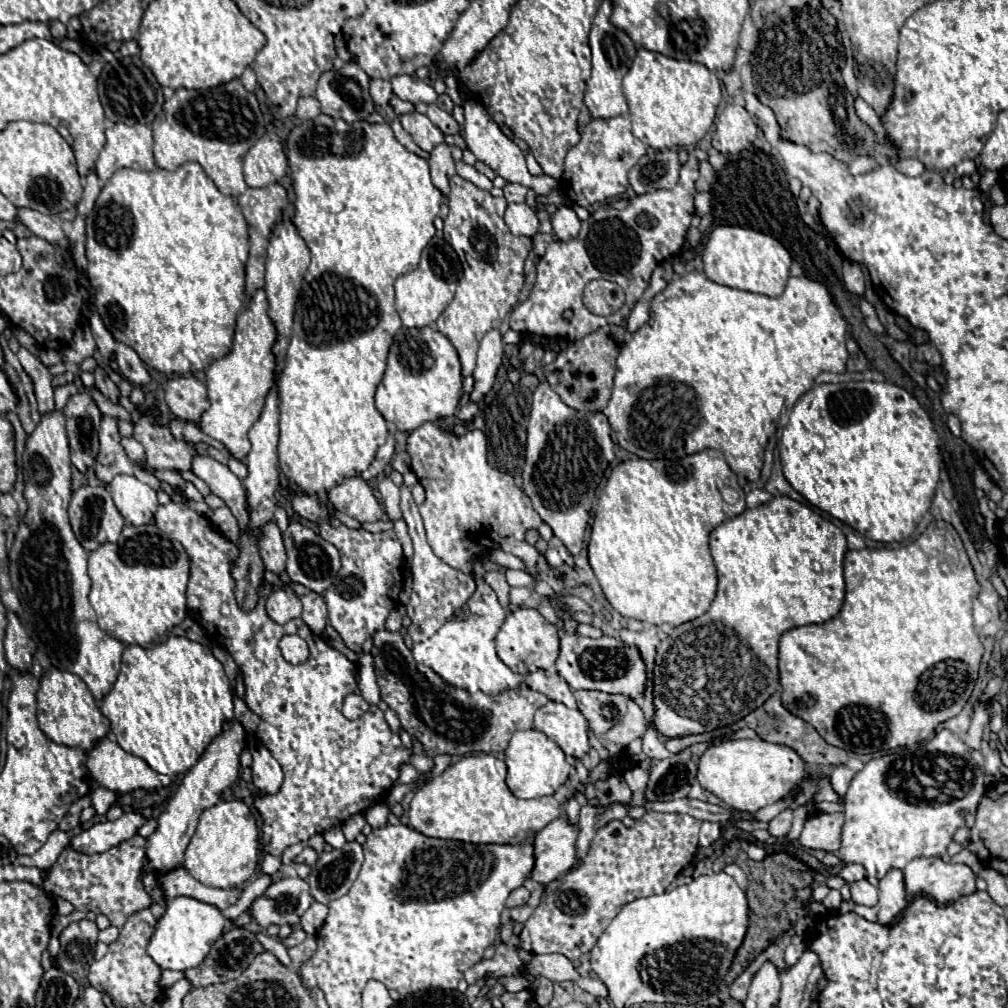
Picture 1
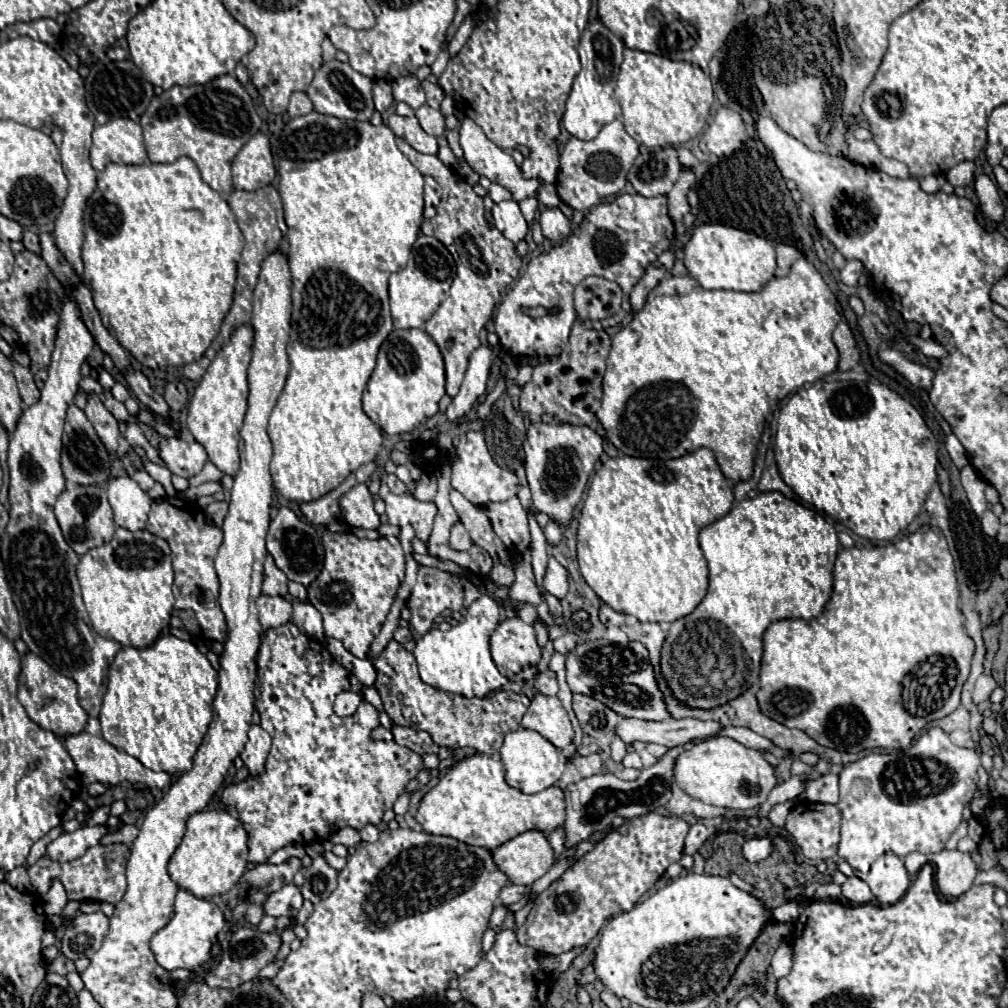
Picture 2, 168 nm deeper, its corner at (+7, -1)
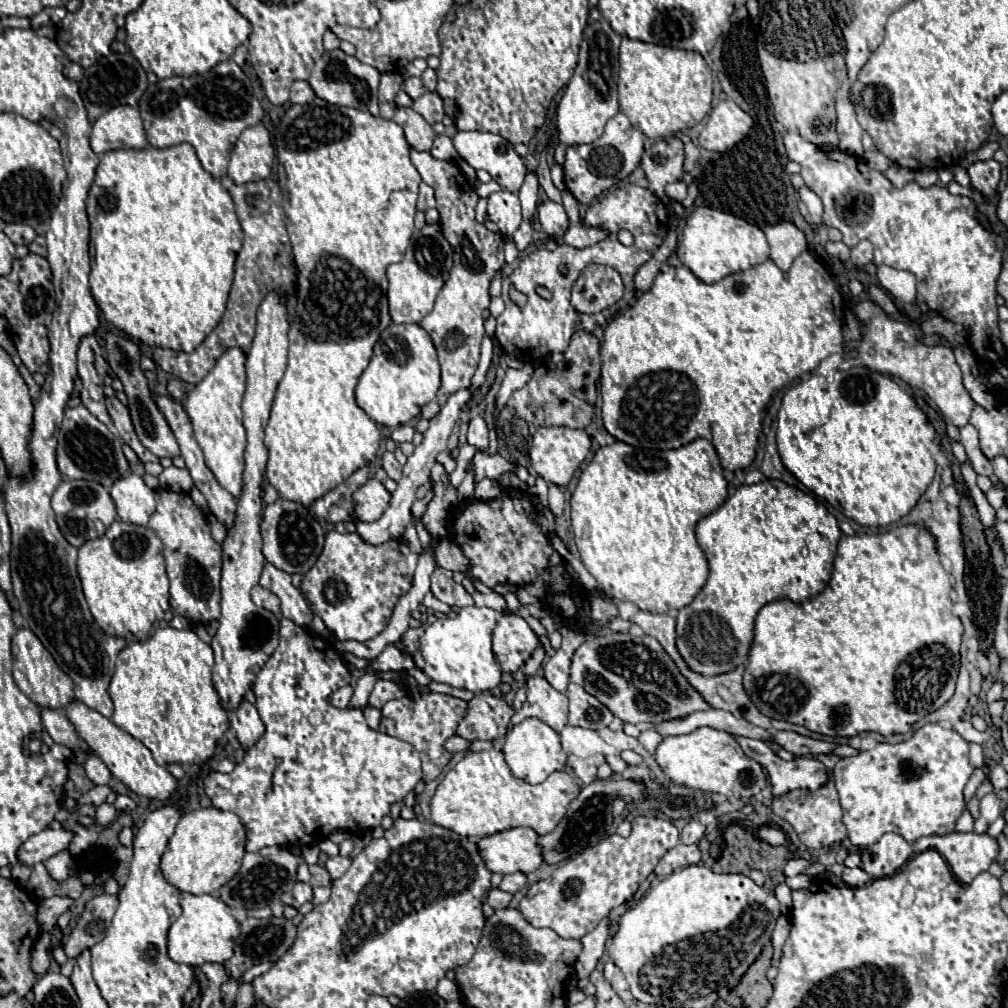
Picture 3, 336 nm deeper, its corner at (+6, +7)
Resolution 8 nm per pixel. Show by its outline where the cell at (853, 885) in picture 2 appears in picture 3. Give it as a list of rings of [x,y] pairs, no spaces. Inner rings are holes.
[[[845,867],[841,879],[843,879],[847,885],[851,885],[851,887],[863,887],[863,885],[867,885],[867,883],[871,881],[871,877],[869,877],[863,869],[859,869],[859,867],[855,867],[855,869]]]

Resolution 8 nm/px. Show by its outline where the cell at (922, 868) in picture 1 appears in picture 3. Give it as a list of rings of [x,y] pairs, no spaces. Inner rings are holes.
[[[947,833],[931,835],[915,841],[915,853],[935,849],[949,863],[961,883],[971,883],[979,873],[987,871],[999,855],[999,843],[987,833]]]

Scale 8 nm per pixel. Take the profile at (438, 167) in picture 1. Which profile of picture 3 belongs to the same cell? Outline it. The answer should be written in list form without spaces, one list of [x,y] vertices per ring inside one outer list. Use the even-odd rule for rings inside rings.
[[[421,183],[421,187],[419,187],[419,199],[417,199],[417,209],[419,209],[419,211],[427,211],[427,209],[431,209],[431,207],[435,207],[433,189],[431,189],[429,185]]]

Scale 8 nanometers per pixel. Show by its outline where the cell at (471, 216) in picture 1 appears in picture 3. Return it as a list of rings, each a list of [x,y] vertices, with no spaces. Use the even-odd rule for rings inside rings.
[[[411,149],[411,163],[419,171],[421,179],[435,189],[437,211],[441,215],[441,231],[453,247],[453,269],[443,289],[435,299],[433,311],[421,321],[421,327],[433,339],[441,365],[441,387],[437,391],[437,403],[445,405],[451,393],[457,389],[467,389],[469,381],[479,363],[483,329],[483,311],[489,307],[489,283],[497,271],[505,267],[503,259],[503,235],[487,231],[485,225],[475,221],[475,205],[479,201],[477,193],[467,181],[449,175],[445,169],[459,169],[455,163],[439,161],[431,153]]]

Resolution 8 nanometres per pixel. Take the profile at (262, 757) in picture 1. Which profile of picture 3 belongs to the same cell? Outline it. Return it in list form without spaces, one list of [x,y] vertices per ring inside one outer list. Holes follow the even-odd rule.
[[[243,699],[241,705],[237,705],[237,709],[231,709],[229,721],[243,747],[255,745],[261,739],[261,735],[265,733],[265,725],[263,725],[257,709],[247,699]]]

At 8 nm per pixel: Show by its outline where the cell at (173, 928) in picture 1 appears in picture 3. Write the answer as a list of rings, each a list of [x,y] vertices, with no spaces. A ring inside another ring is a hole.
[[[181,893],[181,917],[169,929],[169,957],[175,963],[189,967],[201,967],[203,963],[225,963],[233,955],[235,939],[239,937],[239,921],[231,915],[231,909],[215,895]]]

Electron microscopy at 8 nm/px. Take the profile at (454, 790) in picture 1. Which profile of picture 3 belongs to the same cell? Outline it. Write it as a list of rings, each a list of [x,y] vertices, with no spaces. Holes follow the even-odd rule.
[[[501,749],[467,753],[441,781],[433,799],[433,821],[461,837],[487,837],[511,827],[531,827],[537,835],[551,833],[565,817],[569,803],[577,797],[581,785],[567,771],[551,773],[543,783],[529,785],[513,777]]]

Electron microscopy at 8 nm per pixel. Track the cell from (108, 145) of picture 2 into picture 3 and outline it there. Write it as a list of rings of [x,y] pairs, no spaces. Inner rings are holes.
[[[131,105],[113,107],[93,123],[91,149],[97,155],[111,149],[121,149],[121,147],[133,147],[133,149],[147,147],[139,109]]]

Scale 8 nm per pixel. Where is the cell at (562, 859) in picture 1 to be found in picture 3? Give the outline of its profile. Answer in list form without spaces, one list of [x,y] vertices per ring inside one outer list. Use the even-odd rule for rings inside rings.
[[[515,827],[489,837],[481,837],[477,847],[491,873],[531,873],[543,863],[537,837],[539,835],[529,827]]]

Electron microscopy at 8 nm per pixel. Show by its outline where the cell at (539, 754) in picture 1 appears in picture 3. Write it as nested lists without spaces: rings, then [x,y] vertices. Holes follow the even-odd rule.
[[[535,717],[521,721],[507,733],[503,755],[505,755],[505,761],[511,773],[527,783],[543,783],[553,771],[566,771],[568,758],[567,753],[561,747],[559,733],[555,733],[547,723]]]

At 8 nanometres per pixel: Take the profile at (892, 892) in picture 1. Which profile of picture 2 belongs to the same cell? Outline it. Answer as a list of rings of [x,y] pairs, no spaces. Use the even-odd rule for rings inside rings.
[[[884,853],[872,863],[866,883],[878,905],[892,905],[900,901],[900,897],[910,887],[910,877],[898,855]]]

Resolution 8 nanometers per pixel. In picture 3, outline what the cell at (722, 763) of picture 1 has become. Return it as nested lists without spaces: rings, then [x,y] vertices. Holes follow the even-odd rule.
[[[701,727],[687,735],[665,737],[655,751],[655,761],[673,783],[687,785],[691,789],[749,799],[765,787],[763,767],[749,759],[727,731],[717,731],[713,727]]]

